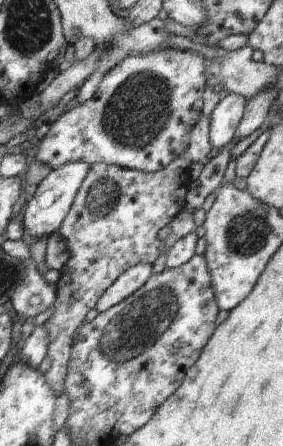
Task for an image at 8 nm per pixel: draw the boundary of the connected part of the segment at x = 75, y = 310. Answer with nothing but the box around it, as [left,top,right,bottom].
[44,115,212,397]

